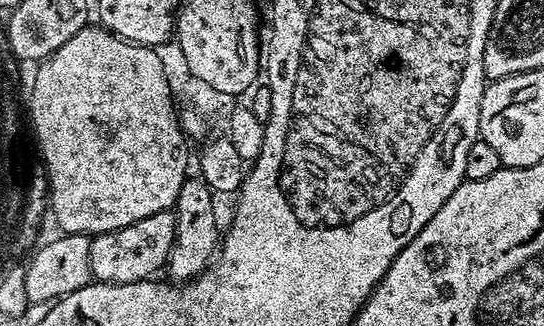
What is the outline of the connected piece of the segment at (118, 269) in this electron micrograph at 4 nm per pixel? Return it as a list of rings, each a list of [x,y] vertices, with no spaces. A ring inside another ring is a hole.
[[[172,210],[154,212],[154,216],[146,216],[146,220],[126,224],[126,228],[95,235],[90,246],[92,277],[106,284],[147,282],[167,267],[175,242],[176,216]]]

